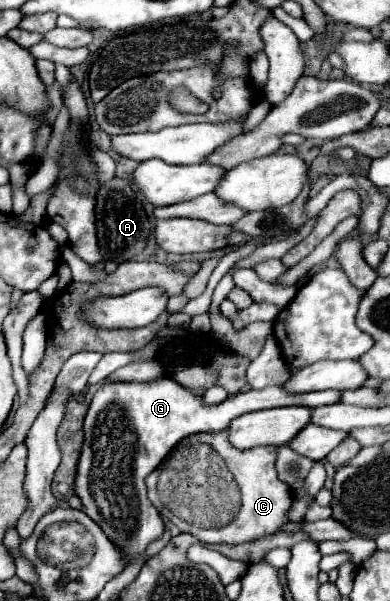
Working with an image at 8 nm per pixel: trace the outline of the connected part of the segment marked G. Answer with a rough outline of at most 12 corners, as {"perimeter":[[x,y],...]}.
{"perimeter":[[172,378],[106,382],[74,492],[128,562],[164,532],[144,478],[190,434],[340,392],[206,404]]}

